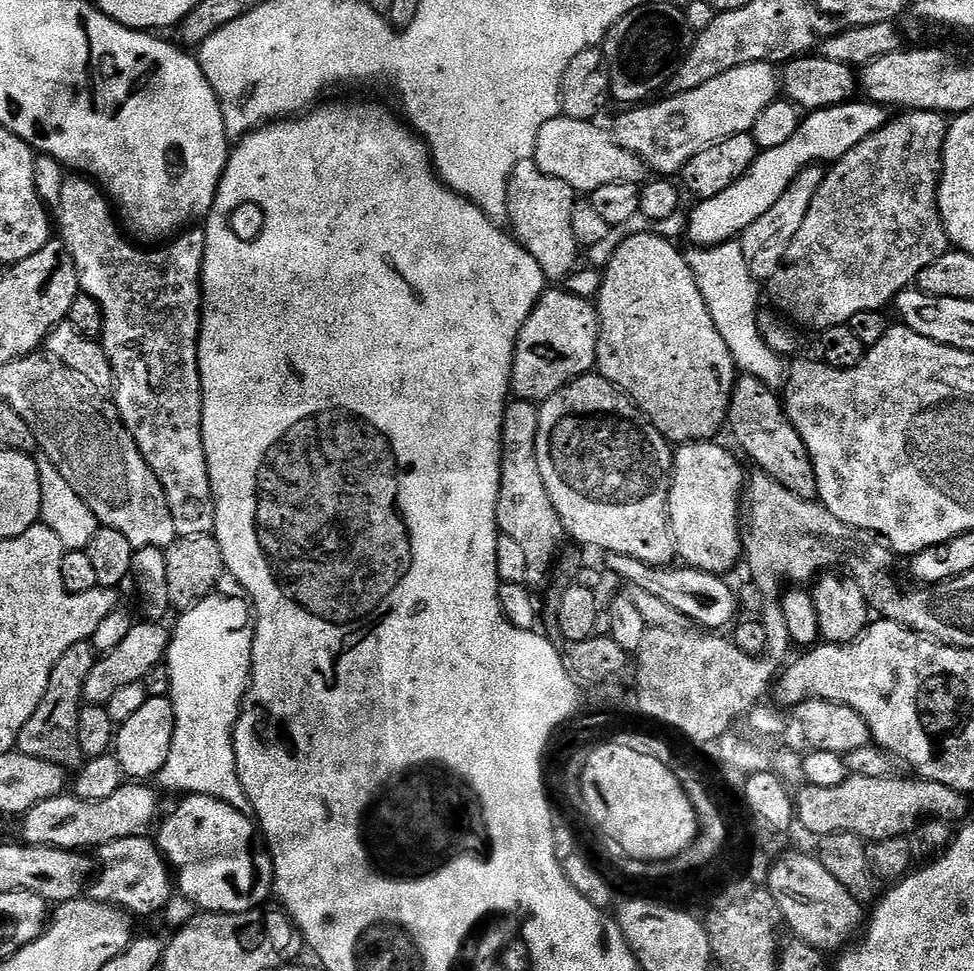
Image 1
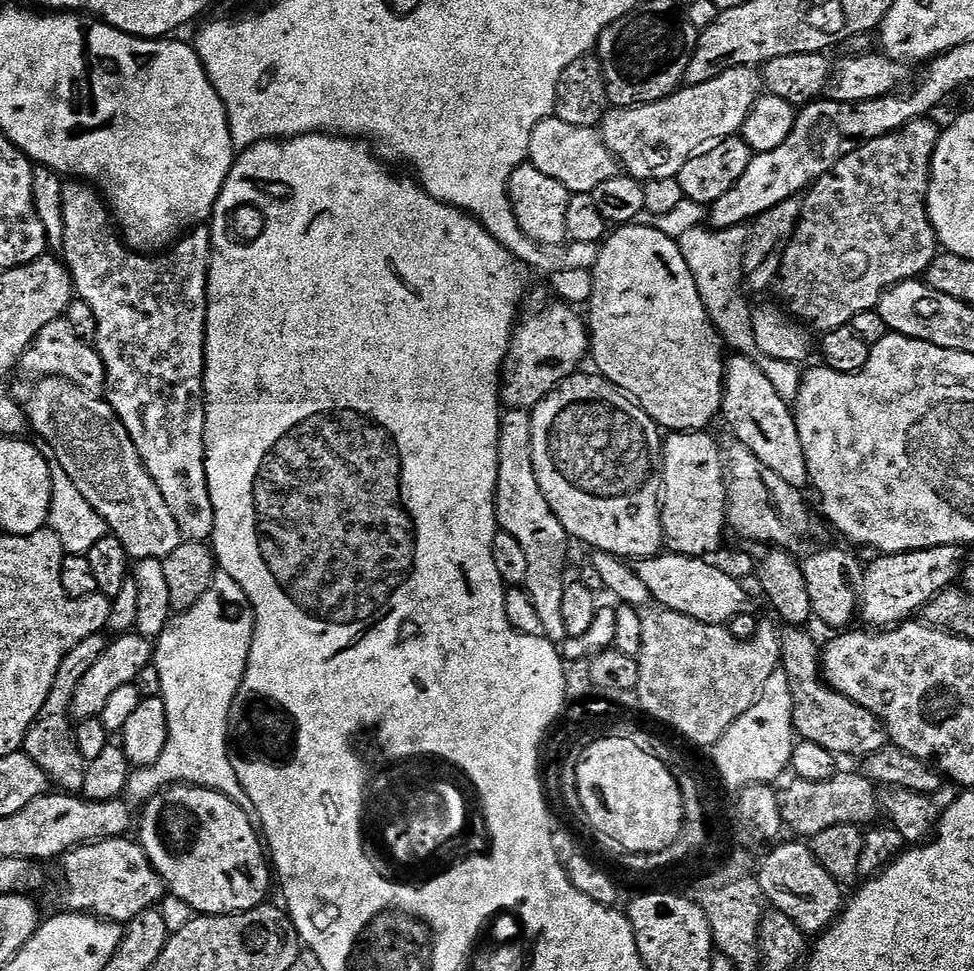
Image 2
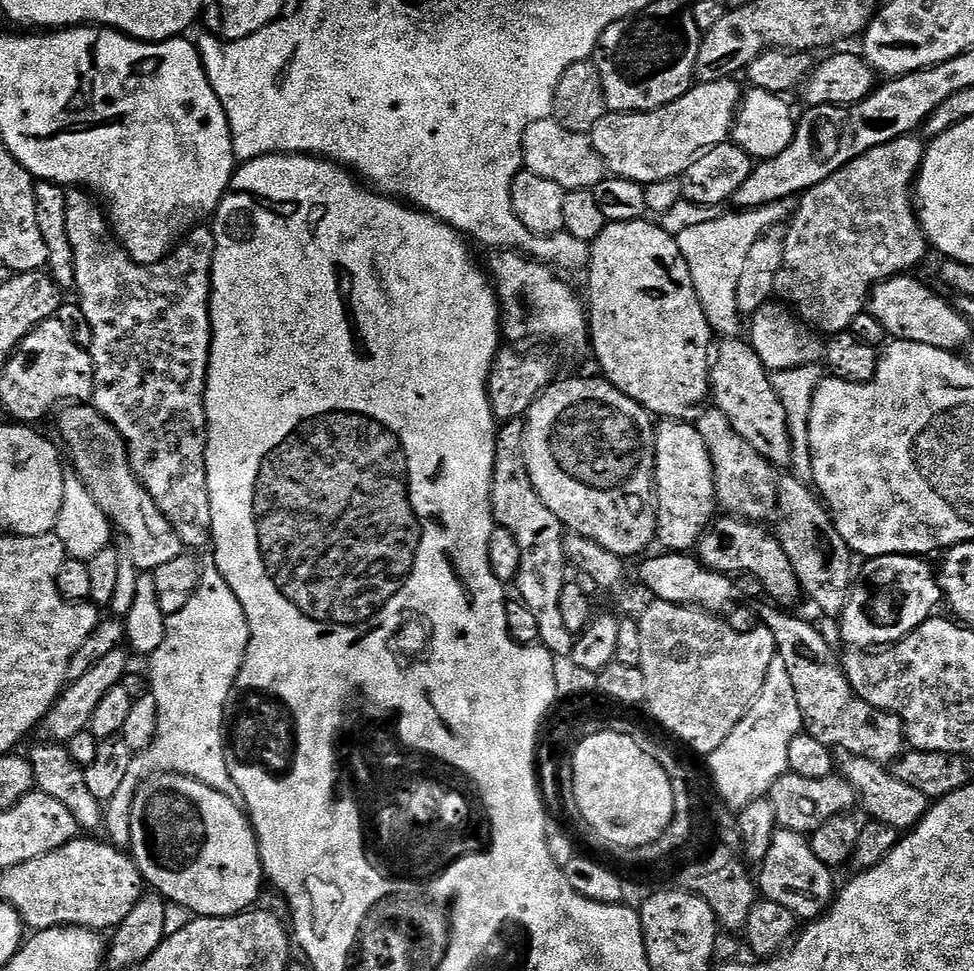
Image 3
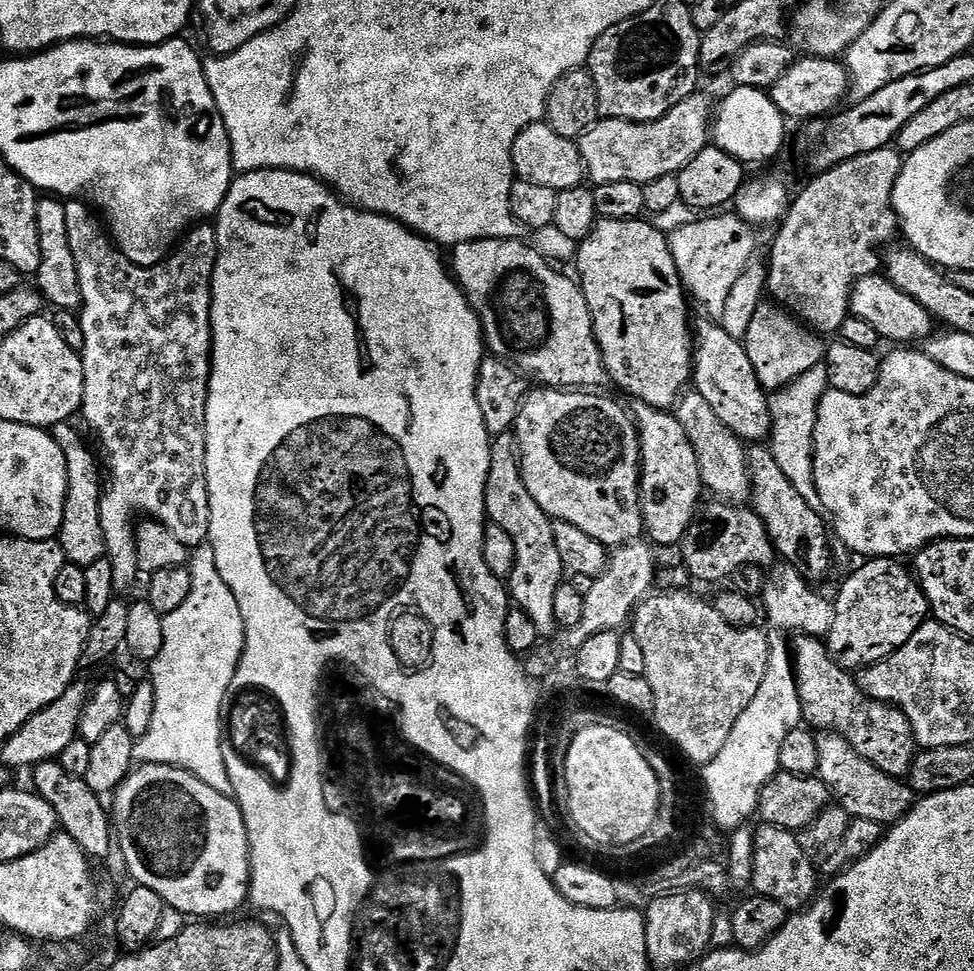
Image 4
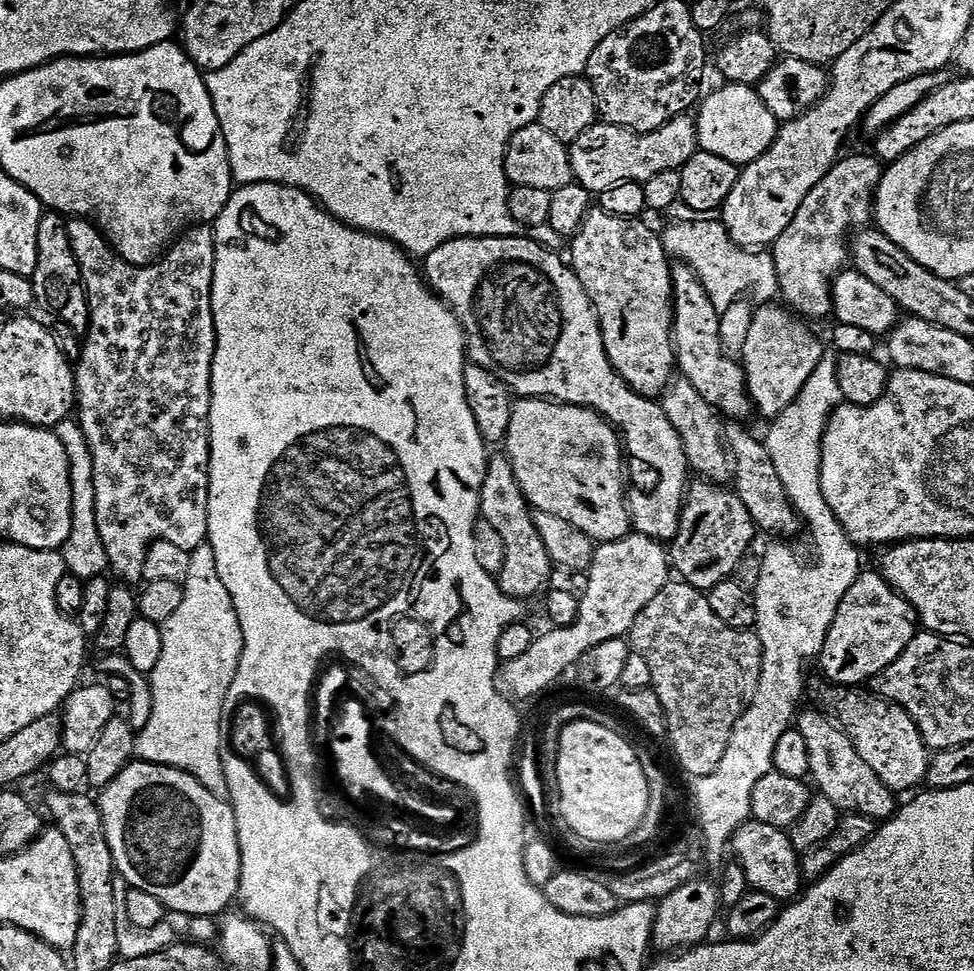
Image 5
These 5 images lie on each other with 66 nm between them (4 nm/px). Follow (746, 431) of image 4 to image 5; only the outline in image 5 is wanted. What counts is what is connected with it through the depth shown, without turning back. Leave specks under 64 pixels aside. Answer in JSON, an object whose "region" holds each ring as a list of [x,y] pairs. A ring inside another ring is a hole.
{"region":[[[673,263],[672,342],[676,346],[679,375],[688,380],[690,386],[694,386],[694,390],[698,390],[698,394],[702,394],[702,398],[706,398],[717,413],[725,417],[728,415],[729,421],[744,422],[748,415],[753,415],[754,405],[748,397],[743,363],[724,352],[719,338],[720,315],[691,266],[688,263]]]}

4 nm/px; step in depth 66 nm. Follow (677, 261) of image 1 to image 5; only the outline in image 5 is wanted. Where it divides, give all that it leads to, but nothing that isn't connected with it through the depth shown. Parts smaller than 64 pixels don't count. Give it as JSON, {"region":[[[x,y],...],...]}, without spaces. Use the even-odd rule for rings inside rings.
{"region":[[[589,211],[579,232],[571,237],[570,267],[596,307],[602,342],[614,370],[638,395],[656,398],[672,383],[678,368],[672,342],[672,264],[657,230],[647,228],[644,222],[640,218],[627,220],[609,212]]]}

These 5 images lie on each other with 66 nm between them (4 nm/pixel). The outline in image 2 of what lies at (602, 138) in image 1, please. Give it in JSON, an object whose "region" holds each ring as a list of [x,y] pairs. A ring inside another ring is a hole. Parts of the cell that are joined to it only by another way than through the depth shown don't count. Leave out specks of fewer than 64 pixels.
{"region":[[[549,118],[538,122],[534,134],[530,138],[528,160],[542,174],[554,178],[554,182],[562,182],[569,193],[593,192],[602,182],[614,178],[618,174],[618,161],[612,152],[609,152],[606,142],[596,128],[579,128],[570,126],[570,122],[562,122]]]}

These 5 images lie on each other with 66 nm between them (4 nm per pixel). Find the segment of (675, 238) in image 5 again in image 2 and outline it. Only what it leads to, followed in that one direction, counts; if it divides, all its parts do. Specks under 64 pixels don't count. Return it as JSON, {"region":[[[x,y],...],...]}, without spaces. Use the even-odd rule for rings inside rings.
{"region":[[[741,226],[739,228],[688,228],[681,236],[678,236],[678,243],[682,250],[682,258],[690,266],[690,274],[694,274],[694,282],[698,286],[698,294],[706,306],[708,316],[712,320],[712,325],[720,333],[720,339],[733,353],[743,354],[750,357],[757,355],[756,343],[754,342],[754,326],[752,325],[753,305],[748,304],[744,297],[746,293],[744,281],[743,258],[744,249],[748,246],[749,229]]]}

